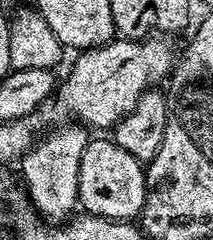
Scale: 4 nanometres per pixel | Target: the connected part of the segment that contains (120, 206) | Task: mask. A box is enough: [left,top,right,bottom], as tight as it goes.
[78,140,147,221]

